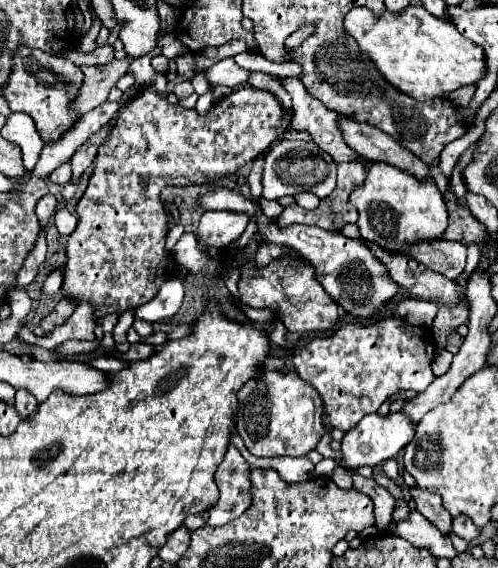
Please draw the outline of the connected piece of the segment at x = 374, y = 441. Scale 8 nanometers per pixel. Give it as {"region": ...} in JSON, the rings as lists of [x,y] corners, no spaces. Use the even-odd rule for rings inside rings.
{"region":[[[399,412],[387,414],[387,416],[369,414],[353,430],[345,432],[345,436],[341,440],[343,442],[343,458],[339,462],[335,462],[333,458],[323,458],[321,462],[315,464],[314,474],[330,477],[338,467],[361,468],[361,466],[383,464],[385,460],[393,458],[403,446],[407,446],[413,440],[413,434],[415,434],[415,426],[409,422],[409,418],[403,418],[403,414],[399,414]]]}

